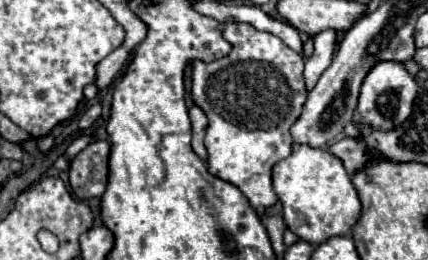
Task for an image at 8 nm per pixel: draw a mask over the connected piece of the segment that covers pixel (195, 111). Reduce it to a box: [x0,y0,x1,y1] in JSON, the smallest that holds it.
[189,105,207,159]

